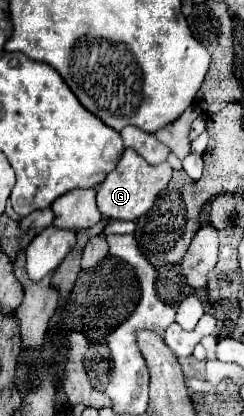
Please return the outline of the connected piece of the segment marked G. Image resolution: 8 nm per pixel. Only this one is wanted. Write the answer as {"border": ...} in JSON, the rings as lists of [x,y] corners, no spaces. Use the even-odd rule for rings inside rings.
{"border":[[[126,148],[124,154],[120,156],[120,162],[116,164],[116,168],[98,186],[98,198],[96,198],[98,208],[104,218],[134,220],[152,208],[158,192],[166,188],[170,178],[172,178],[172,168],[168,162],[162,162],[160,166],[148,166],[148,162],[144,162],[144,158],[140,158],[140,154]]]}

